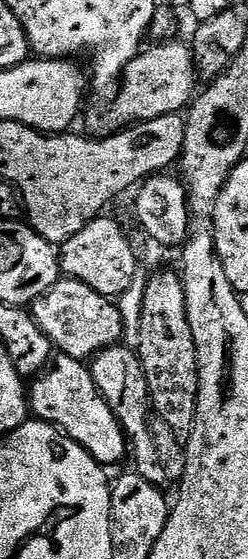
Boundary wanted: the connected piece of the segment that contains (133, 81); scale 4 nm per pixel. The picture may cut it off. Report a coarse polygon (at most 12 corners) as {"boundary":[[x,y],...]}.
{"boundary":[[159,42],[126,64],[106,115],[125,129],[195,98],[187,44]]}

